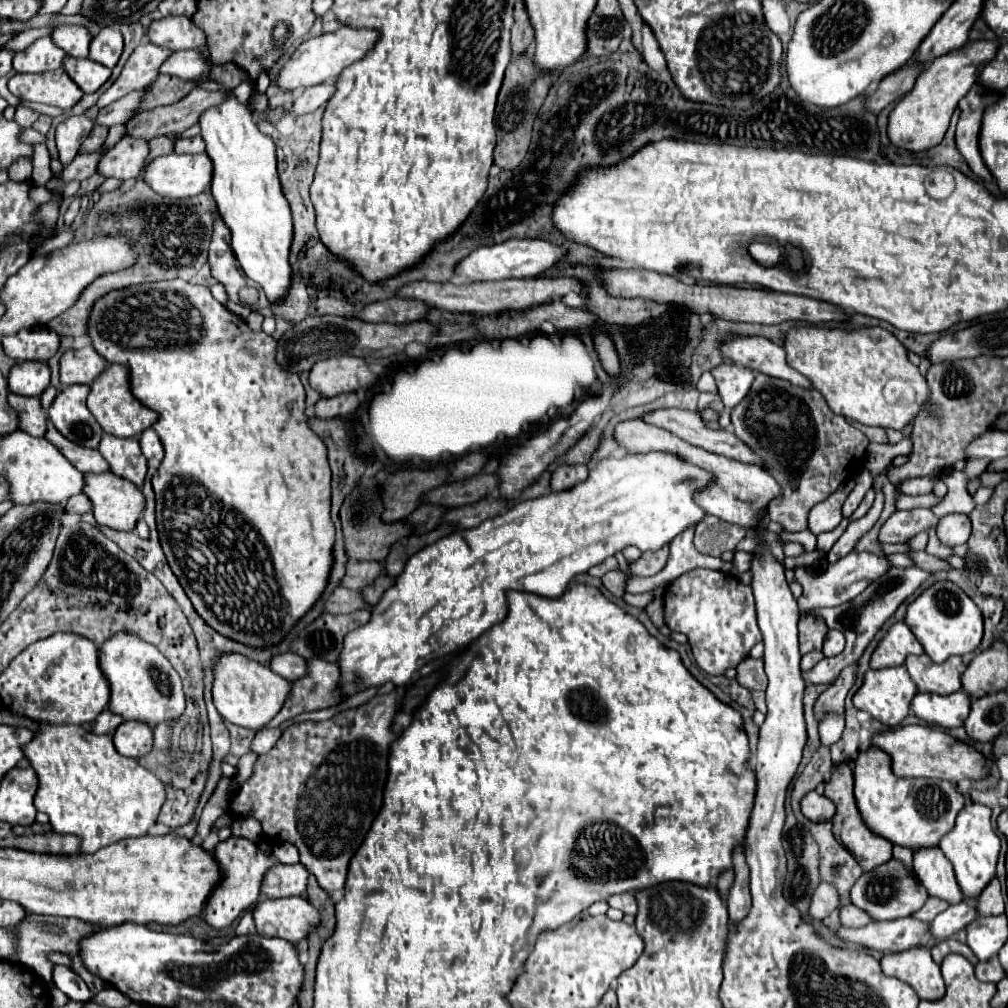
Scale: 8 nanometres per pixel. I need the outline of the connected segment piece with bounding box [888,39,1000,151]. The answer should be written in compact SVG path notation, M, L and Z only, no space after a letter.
M1000 39L994 41L968 41L964 47L938 57L930 67L916 79L914 89L894 107L888 123L888 137L896 147L910 151L926 151L944 139L950 117L958 101L976 83L980 71L996 57Z

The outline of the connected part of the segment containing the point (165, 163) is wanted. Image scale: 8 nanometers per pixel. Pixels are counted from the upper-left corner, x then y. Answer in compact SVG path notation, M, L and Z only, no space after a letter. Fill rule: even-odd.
M206 153L166 155L146 167L146 183L160 195L186 199L200 195L212 181L212 161Z

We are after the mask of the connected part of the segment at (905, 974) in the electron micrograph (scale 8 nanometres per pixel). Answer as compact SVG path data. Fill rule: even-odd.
M914 947L902 953L886 953L880 959L880 965L884 975L908 983L920 999L936 1001L946 993L940 967L932 961L926 947Z

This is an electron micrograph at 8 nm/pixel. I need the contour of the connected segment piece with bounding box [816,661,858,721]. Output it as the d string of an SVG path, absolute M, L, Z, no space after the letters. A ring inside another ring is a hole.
M858 661L844 667L842 673L838 675L838 679L824 691L824 695L820 695L820 699L816 701L816 717L818 717L818 721L828 711L840 711L840 715L844 713L844 699L846 699L846 693L854 685L856 669L858 669Z

